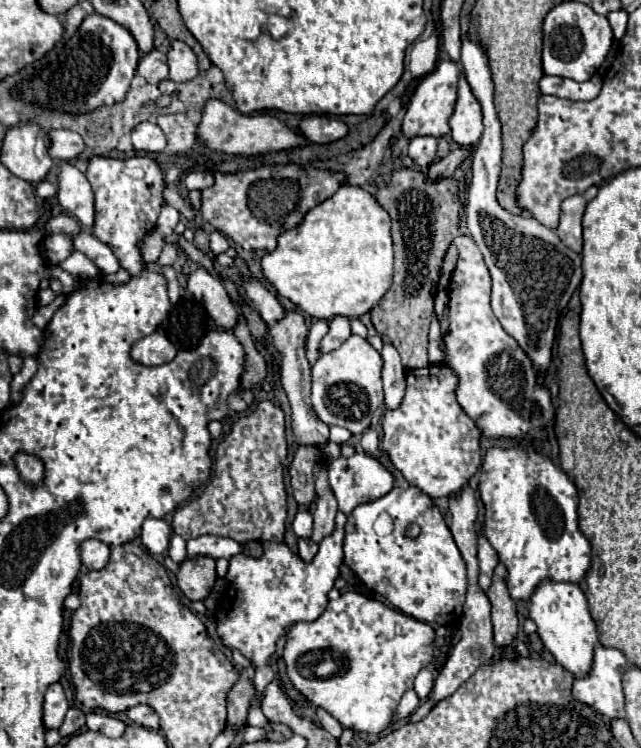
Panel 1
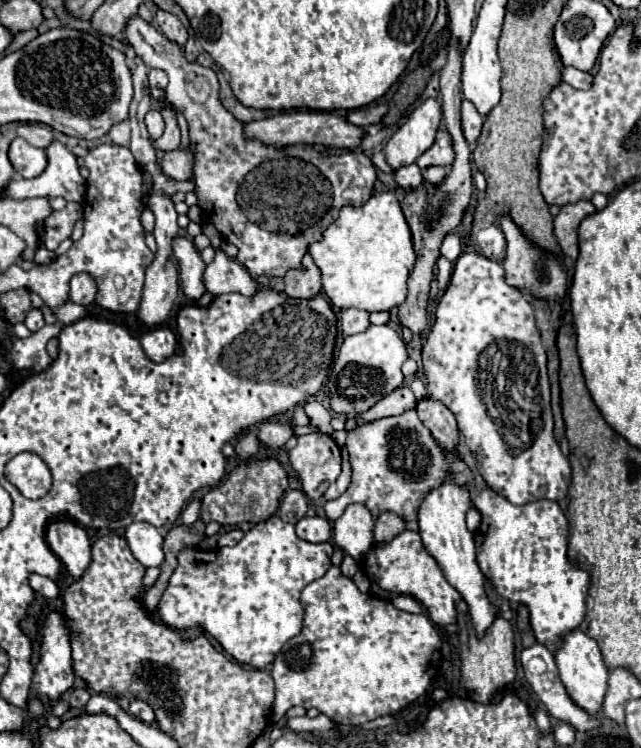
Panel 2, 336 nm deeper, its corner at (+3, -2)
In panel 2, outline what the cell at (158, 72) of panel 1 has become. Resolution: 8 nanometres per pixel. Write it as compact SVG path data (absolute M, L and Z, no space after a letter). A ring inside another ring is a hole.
M150 70L148 80L150 80L150 86L160 88L160 90L164 90L166 84L168 84L168 76L166 76L162 70Z

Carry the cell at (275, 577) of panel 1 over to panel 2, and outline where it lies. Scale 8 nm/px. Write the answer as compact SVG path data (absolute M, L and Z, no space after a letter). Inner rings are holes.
M270 516L264 524L256 524L236 546L224 546L213 551L182 548L178 554L178 566L170 576L168 588L158 602L160 620L172 630L200 628L214 636L220 646L236 658L240 664L252 664L252 668L264 668L274 662L280 648L302 630L304 608L300 604L300 592L316 578L324 576L332 566L334 552L330 542L313 544L297 537L295 526L278 516Z

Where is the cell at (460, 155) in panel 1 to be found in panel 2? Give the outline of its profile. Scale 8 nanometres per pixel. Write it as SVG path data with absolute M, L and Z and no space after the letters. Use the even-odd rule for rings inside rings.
M462 98L462 130L468 142L476 142L482 130L482 116L478 110L474 110L474 104L466 98Z

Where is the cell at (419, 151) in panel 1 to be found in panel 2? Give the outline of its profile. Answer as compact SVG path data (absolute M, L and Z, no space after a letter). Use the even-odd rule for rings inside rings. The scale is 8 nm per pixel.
M438 130L434 146L416 160L416 164L422 170L430 166L450 166L452 162L454 162L454 148L452 148L452 138L448 130Z

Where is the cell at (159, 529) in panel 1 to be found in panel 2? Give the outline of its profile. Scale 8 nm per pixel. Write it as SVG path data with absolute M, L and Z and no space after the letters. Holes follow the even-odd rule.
M132 522L126 528L126 540L134 558L142 566L150 568L162 564L164 552L162 552L162 534L158 532L158 528L154 528L148 522Z

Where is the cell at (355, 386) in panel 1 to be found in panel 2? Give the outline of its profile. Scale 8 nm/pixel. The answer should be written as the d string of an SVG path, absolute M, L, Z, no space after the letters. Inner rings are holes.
M370 326L362 334L346 336L326 382L332 410L338 414L356 416L372 408L386 394L390 394L392 390L404 384L404 376L400 368L406 360L408 360L406 342L390 326Z

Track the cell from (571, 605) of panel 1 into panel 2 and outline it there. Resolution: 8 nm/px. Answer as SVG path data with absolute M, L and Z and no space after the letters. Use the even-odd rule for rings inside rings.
M580 630L568 632L564 636L562 648L554 656L556 656L558 670L560 670L560 680L566 686L566 692L572 698L572 702L576 706L580 706L582 710L586 710L590 716L598 716L600 710L602 710L604 694L606 694L608 668L604 666L604 660L602 660L602 654L600 654L600 648L598 648L596 640L586 636Z

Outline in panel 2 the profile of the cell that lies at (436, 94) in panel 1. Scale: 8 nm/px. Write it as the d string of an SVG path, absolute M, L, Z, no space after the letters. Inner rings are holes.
M430 98L422 106L418 106L406 120L402 128L388 140L384 146L386 162L392 170L414 164L418 156L422 156L436 138L438 126L442 120L442 108L438 100Z

